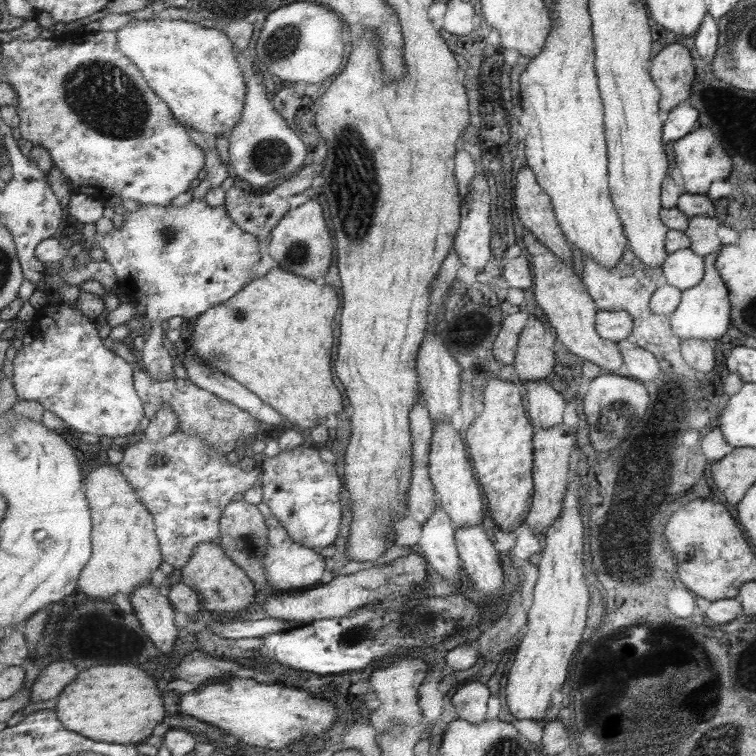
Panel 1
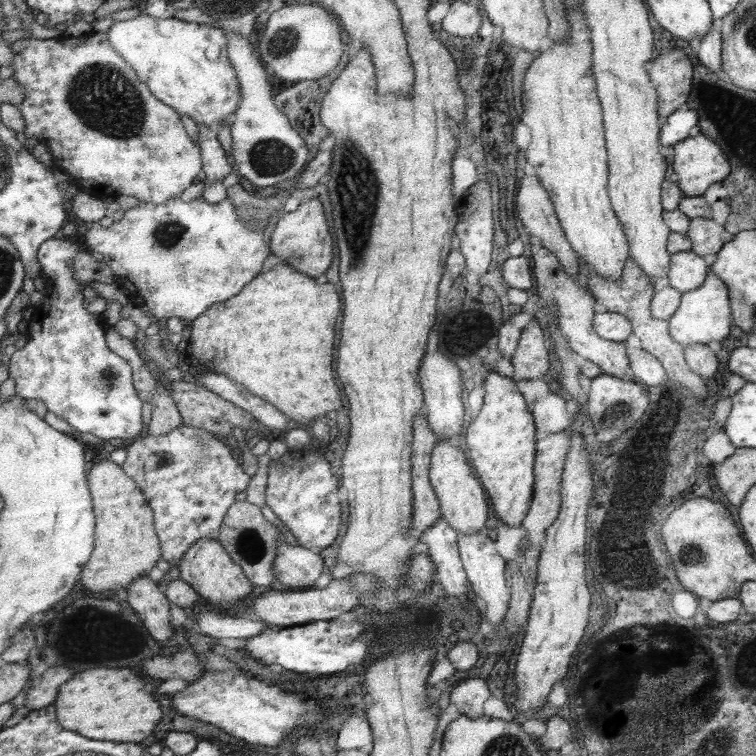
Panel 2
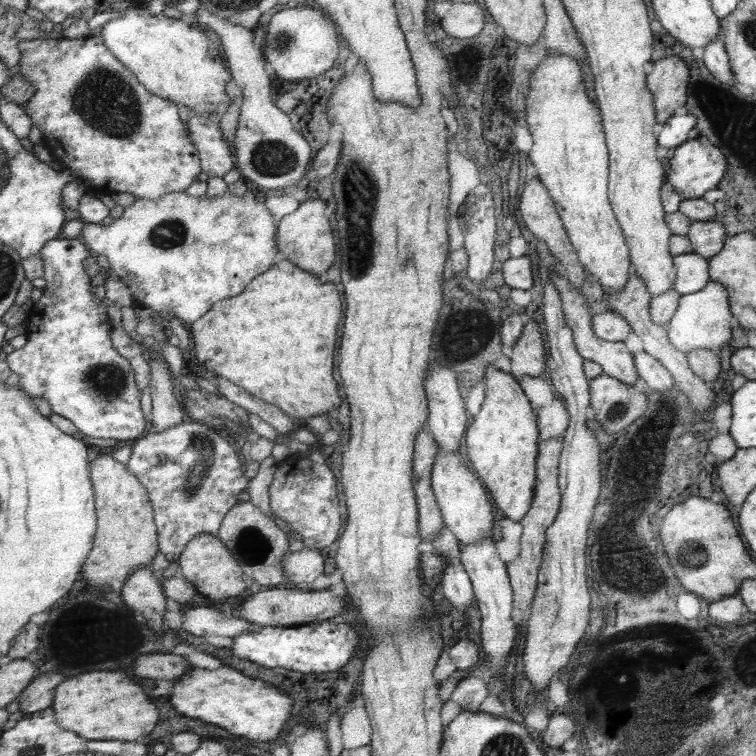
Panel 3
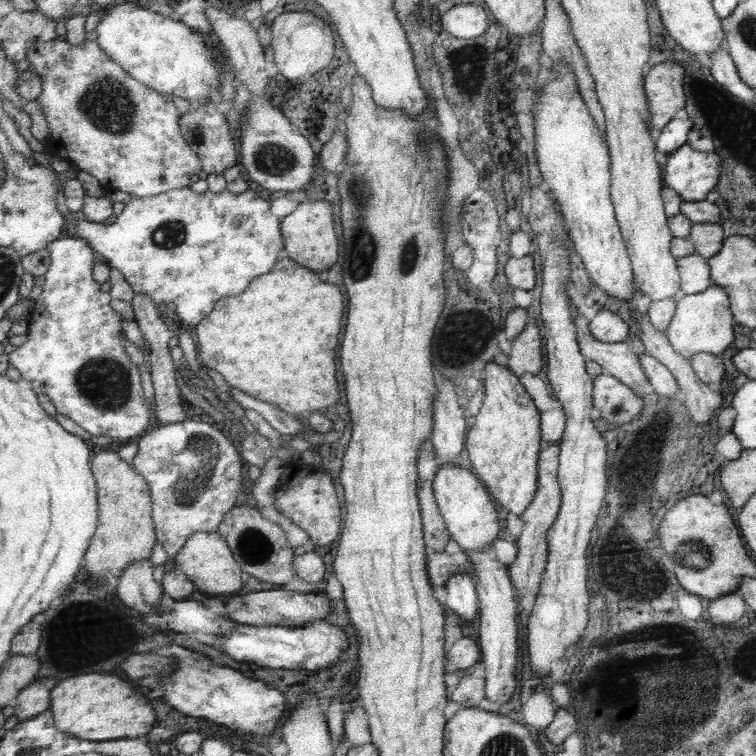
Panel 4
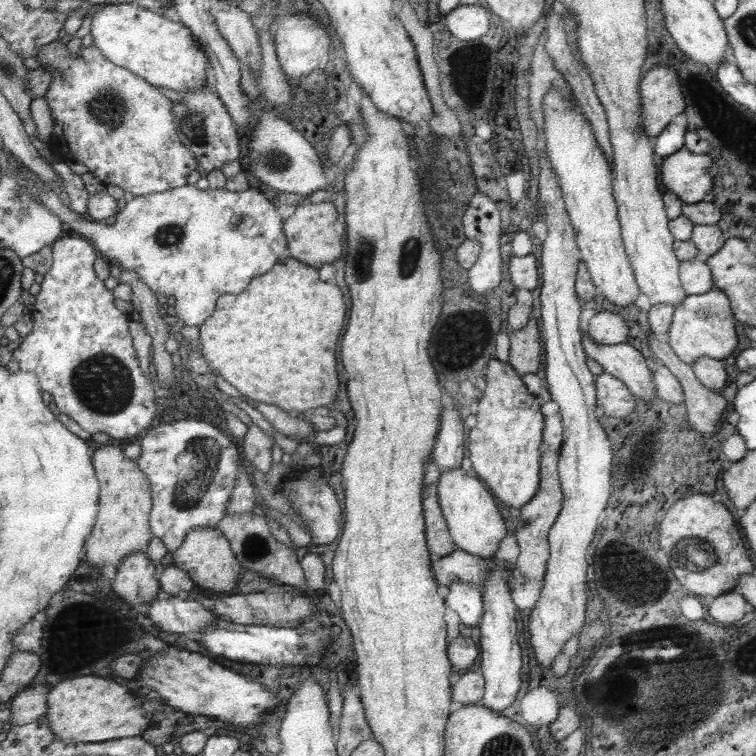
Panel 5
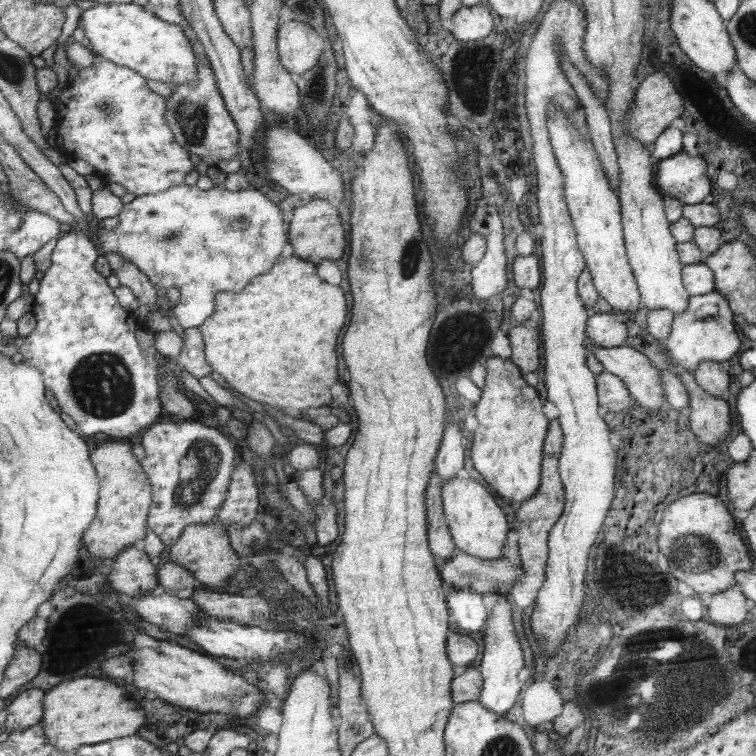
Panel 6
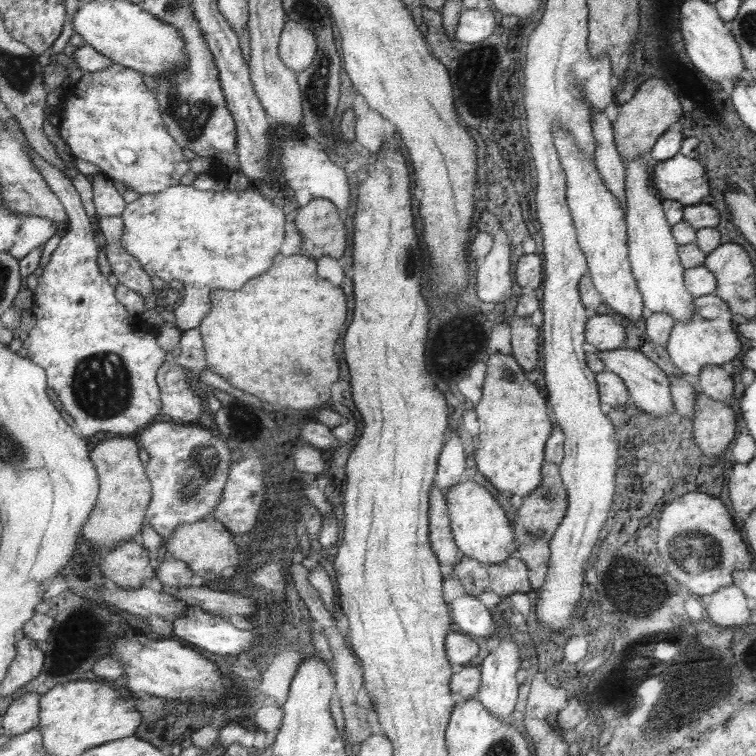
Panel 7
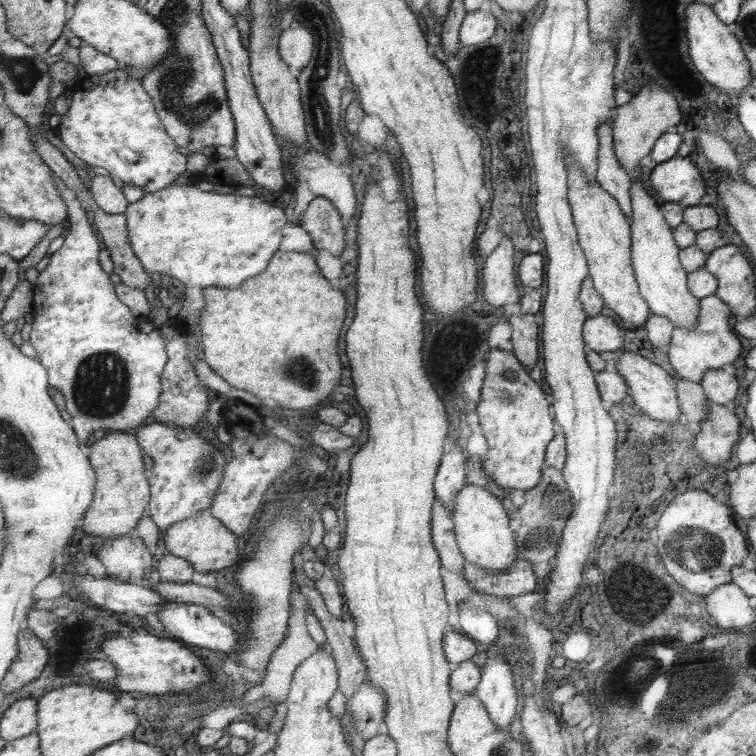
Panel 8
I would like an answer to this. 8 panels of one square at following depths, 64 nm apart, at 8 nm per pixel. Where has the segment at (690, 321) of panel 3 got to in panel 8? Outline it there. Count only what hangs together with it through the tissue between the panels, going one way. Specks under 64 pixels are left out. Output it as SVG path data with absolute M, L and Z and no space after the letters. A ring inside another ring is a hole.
M715 294L701 298L699 308L701 308L699 318L697 318L699 328L693 328L691 332L687 332L683 328L675 328L671 334L669 348L665 350L669 356L671 370L675 370L677 378L687 380L687 382L695 382L695 384L699 384L699 380L711 370L731 368L733 360L741 352L739 338L733 334L733 330L729 326L729 310L731 308L723 300L719 300Z

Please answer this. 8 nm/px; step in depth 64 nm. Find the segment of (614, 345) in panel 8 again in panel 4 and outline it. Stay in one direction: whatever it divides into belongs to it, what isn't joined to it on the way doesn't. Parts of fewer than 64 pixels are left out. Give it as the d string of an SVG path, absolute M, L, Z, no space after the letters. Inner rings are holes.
M609 310L595 312L589 330L595 336L595 340L603 344L625 344L627 338L627 324L619 318L619 314L613 314Z

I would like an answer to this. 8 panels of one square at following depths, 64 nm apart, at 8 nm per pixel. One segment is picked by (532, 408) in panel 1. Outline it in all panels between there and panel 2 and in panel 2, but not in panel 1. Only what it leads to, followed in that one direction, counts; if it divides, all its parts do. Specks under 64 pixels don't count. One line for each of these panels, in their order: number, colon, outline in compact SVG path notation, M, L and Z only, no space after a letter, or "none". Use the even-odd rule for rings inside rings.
2: M547 392L545 398L539 398L533 406L533 414L535 414L535 422L537 422L537 440L543 440L547 438L549 434L555 434L555 432L561 432L565 430L571 420L565 412L565 400L559 398L557 394L553 392Z

